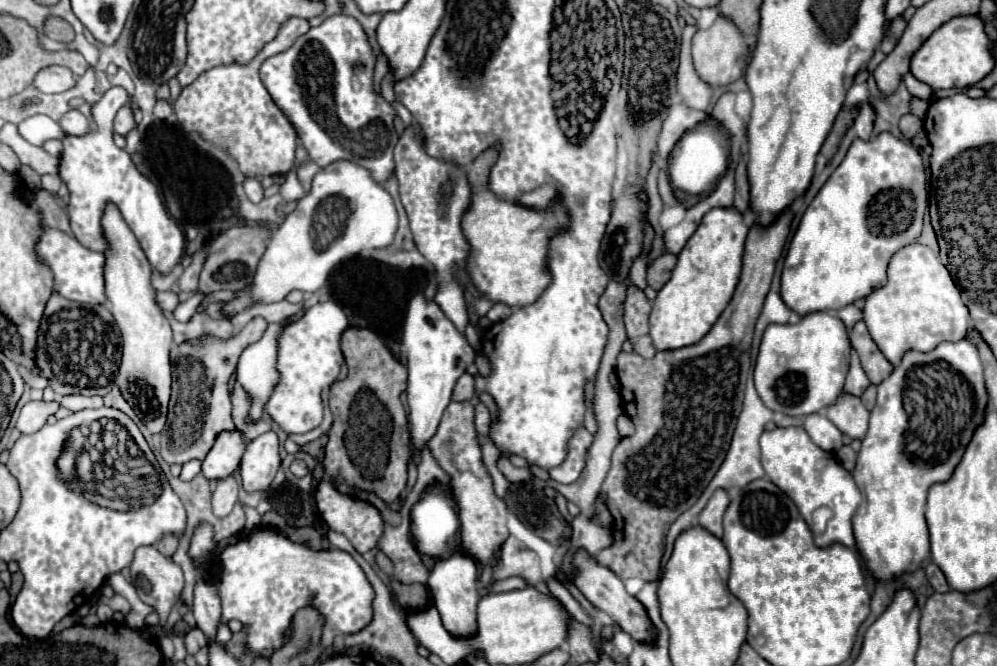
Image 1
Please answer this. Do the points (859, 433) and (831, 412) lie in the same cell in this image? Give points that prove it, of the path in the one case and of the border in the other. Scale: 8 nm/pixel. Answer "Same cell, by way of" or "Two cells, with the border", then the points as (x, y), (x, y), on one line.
Same cell, by way of (845, 426)

